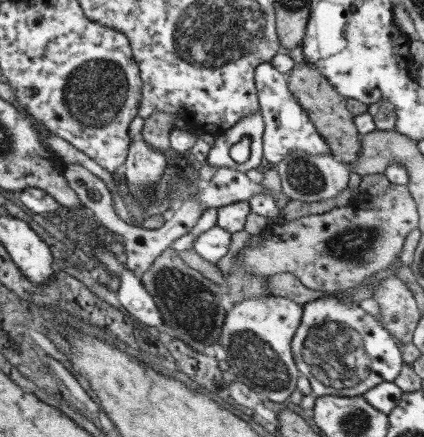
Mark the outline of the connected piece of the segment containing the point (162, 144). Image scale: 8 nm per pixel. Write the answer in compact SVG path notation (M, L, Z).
M157 111L145 118L141 131L143 140L157 151L168 151L170 149L170 132L175 127L173 124L176 115Z

